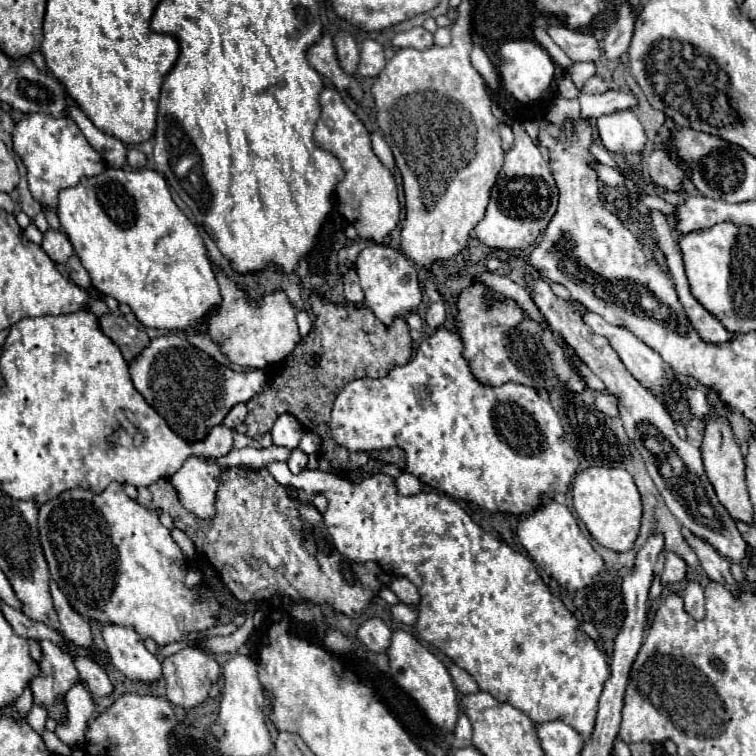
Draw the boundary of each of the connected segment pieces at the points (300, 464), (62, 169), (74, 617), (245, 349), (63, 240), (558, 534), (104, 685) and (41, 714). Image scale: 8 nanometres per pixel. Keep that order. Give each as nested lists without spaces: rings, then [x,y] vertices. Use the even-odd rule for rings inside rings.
[[[293,449],[291,455],[289,455],[289,459],[287,459],[287,465],[289,465],[291,473],[299,473],[307,465],[307,455],[301,449]]]
[[[25,113],[23,119],[15,123],[13,149],[27,169],[31,197],[39,205],[47,205],[51,211],[57,211],[57,193],[63,187],[75,187],[81,179],[89,175],[101,175],[101,171],[107,167],[103,155],[87,143],[81,129],[67,115],[51,117],[41,113]]]
[[[55,581],[49,583],[49,589],[51,589],[53,607],[57,611],[57,617],[59,617],[61,631],[63,631],[65,639],[71,641],[71,643],[75,643],[75,645],[79,645],[79,647],[91,647],[91,643],[93,643],[91,623],[71,609],[67,597],[59,591],[59,587],[57,587]]]
[[[217,269],[217,281],[221,287],[223,303],[211,311],[207,317],[207,335],[217,341],[223,349],[223,353],[229,357],[229,361],[243,365],[243,367],[255,367],[255,369],[271,369],[277,367],[299,343],[299,331],[295,323],[295,311],[285,297],[283,291],[277,291],[273,295],[267,295],[261,299],[261,305],[253,307],[247,299],[247,295],[235,287],[219,269]]]
[[[49,229],[49,231],[43,235],[41,249],[43,249],[55,263],[67,263],[67,259],[73,255],[73,245],[71,245],[71,241],[67,239],[67,235],[61,233],[61,231],[53,231],[53,229]]]
[[[553,499],[543,501],[541,509],[529,517],[523,517],[519,521],[517,535],[531,559],[567,591],[579,591],[597,583],[599,573],[605,571],[605,561],[595,553],[587,537],[581,533],[571,511]]]
[[[75,657],[75,667],[77,667],[81,679],[85,681],[87,689],[89,689],[93,695],[105,697],[105,695],[111,695],[111,693],[113,693],[113,683],[111,683],[111,679],[107,677],[107,673],[105,673],[93,659]]]
[[[35,705],[29,715],[27,715],[27,723],[33,727],[33,731],[37,731],[39,735],[43,735],[45,731],[45,721],[47,721],[47,711],[41,705]]]

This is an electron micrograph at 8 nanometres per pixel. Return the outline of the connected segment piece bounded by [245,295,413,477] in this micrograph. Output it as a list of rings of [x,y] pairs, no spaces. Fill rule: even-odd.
[[[311,295],[311,307],[315,313],[315,325],[307,339],[297,345],[297,349],[279,365],[277,373],[271,379],[271,385],[247,401],[247,437],[259,441],[265,433],[271,431],[273,423],[281,413],[291,413],[299,419],[305,431],[311,431],[321,437],[323,445],[319,451],[319,467],[333,475],[347,475],[349,471],[359,469],[369,461],[371,453],[351,453],[341,447],[329,429],[329,411],[333,399],[345,387],[345,383],[361,377],[385,377],[393,367],[405,365],[413,353],[413,341],[409,337],[407,323],[399,317],[391,327],[385,327],[369,309],[359,309],[353,305],[333,305],[321,301],[317,295]],[[317,357],[315,365],[309,365],[309,359]]]

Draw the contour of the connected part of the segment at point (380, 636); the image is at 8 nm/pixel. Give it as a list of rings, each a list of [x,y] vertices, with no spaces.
[[[369,619],[362,623],[355,633],[357,641],[373,653],[387,653],[391,643],[391,629],[381,619]]]

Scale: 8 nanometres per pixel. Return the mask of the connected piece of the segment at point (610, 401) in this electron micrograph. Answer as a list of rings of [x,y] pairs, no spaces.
[[[599,393],[597,399],[595,399],[595,405],[597,409],[607,415],[607,417],[619,417],[619,409],[617,409],[617,399],[613,395],[603,395]]]

